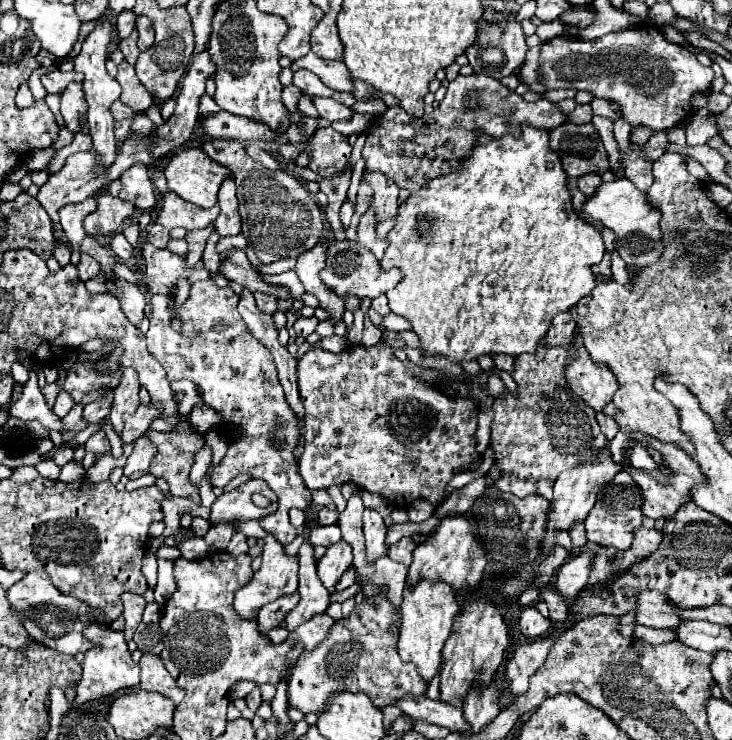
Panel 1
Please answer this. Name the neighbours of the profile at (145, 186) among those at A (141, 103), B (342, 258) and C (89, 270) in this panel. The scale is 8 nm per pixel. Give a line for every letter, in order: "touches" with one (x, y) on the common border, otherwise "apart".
A: apart
B: apart
C: apart

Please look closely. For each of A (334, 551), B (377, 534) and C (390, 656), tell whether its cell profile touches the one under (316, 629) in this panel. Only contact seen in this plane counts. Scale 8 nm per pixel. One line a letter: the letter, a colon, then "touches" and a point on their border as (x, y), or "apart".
A: apart
B: apart
C: touches (322, 639)

